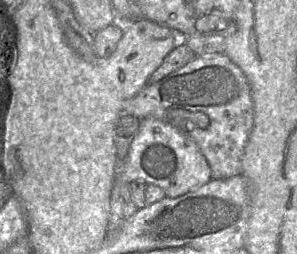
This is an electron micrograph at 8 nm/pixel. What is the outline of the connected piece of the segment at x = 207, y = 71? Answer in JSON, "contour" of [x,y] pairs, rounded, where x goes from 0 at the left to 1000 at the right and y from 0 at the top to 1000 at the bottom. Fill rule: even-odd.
{"contour":[[[751,209],[660,220],[539,319],[495,331],[448,386],[414,406],[411,449],[434,449],[465,469],[522,465],[620,520],[670,579],[690,618],[710,669],[714,705],[768,705],[815,685],[815,614],[852,500],[852,394],[832,303]],[[660,437],[680,441],[700,461],[704,480],[690,504],[663,500],[660,484],[633,469],[640,457],[657,457]]]}

